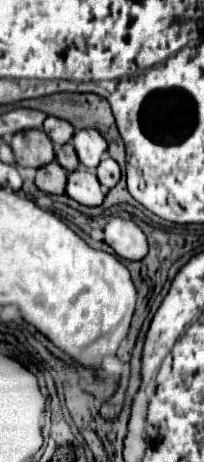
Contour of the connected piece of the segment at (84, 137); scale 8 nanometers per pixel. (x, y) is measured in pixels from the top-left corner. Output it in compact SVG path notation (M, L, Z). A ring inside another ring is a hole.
M78 129L72 137L72 145L80 163L88 169L96 169L102 153L106 151L106 141L96 129Z

